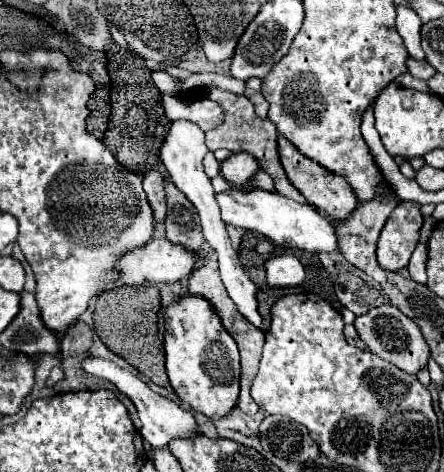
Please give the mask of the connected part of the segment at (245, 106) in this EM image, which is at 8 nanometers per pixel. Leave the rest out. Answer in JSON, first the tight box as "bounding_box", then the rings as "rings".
{"bounding_box":[205,88,309,204],"rings":[[[211,88],[207,92],[207,98],[217,102],[223,112],[225,112],[225,118],[223,118],[223,124],[217,126],[215,130],[209,130],[205,136],[207,136],[207,148],[211,152],[219,150],[219,148],[227,148],[231,152],[247,152],[251,156],[257,158],[259,166],[273,178],[275,182],[275,190],[279,194],[283,194],[285,198],[291,198],[295,202],[301,202],[301,204],[309,204],[305,200],[303,194],[299,194],[299,190],[289,182],[289,178],[285,176],[285,170],[279,162],[279,154],[277,154],[277,128],[273,126],[273,122],[269,120],[261,120],[255,110],[253,110],[253,104],[245,98],[245,96],[237,96],[237,94],[231,94],[231,92],[225,92],[225,90],[219,90],[219,88]]]}

